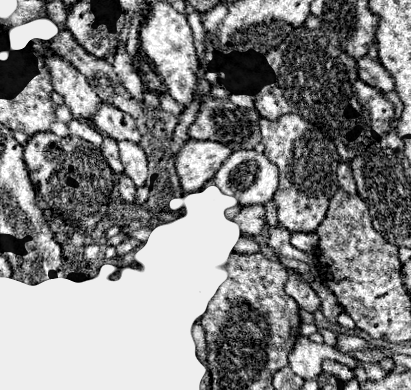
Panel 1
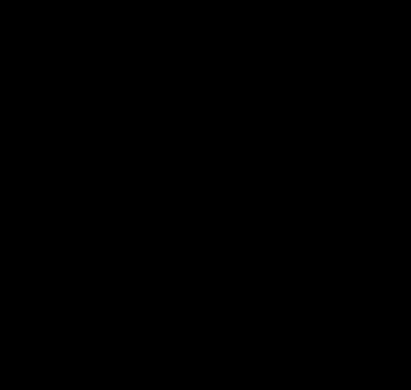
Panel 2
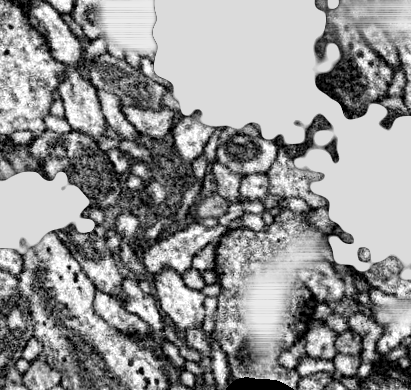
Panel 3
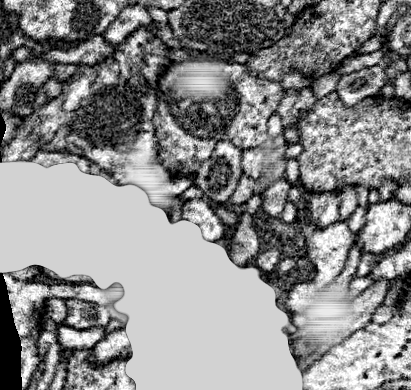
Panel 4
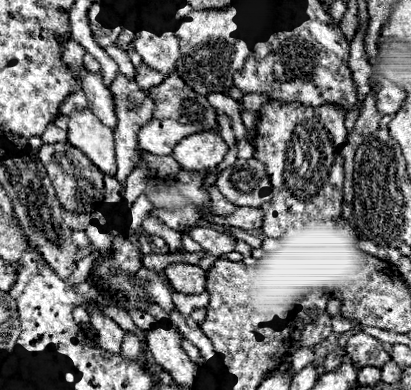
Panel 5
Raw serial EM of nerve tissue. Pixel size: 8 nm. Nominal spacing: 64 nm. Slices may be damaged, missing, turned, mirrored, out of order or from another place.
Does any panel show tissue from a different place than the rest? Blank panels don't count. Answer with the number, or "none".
none

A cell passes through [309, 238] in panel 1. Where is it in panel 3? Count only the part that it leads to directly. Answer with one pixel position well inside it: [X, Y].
[296, 205]

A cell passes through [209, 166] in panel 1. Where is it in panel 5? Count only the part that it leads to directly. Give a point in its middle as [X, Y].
[199, 153]

